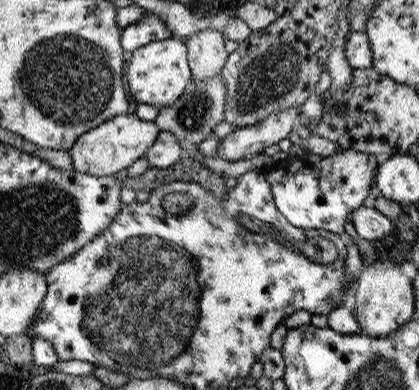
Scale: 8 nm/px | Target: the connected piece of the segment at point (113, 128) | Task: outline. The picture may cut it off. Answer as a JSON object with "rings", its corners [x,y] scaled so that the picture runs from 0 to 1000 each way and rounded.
{"rings":[[[325,292],[267,300],[248,318],[196,344],[184,369],[162,385],[172,405],[174,433],[234,454],[289,451],[317,415],[353,390],[368,364],[375,364],[384,336],[368,310],[329,303]]]}

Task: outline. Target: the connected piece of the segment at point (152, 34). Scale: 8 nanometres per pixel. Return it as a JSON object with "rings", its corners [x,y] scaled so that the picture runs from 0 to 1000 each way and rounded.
{"rings":[[[348,28],[348,41],[301,64],[291,77],[291,110],[301,131],[327,128],[334,118],[346,118],[372,103],[406,97],[413,82],[372,36]]]}

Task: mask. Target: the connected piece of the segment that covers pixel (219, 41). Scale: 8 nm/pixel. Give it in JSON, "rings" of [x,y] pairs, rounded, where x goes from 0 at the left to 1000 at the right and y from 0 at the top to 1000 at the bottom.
{"rings":[[[492,69],[442,103],[461,203],[477,208],[530,185],[547,136],[537,128],[537,92],[511,69]]]}

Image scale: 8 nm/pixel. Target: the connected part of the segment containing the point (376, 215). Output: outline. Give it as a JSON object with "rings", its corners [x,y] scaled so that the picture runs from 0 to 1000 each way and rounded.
{"rings":[[[864,526],[840,538],[833,562],[859,610],[871,610],[883,621],[928,608],[943,590],[940,572],[893,531],[881,533]]]}

